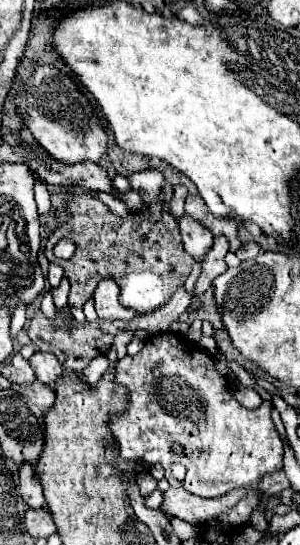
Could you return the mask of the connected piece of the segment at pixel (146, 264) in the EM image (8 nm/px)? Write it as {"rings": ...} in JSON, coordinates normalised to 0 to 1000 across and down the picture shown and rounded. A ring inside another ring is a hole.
{"rings":[[[557,336],[537,350],[537,365],[517,376],[483,376],[463,387],[443,387],[430,398],[383,398],[357,376],[303,358],[257,358],[230,369],[230,402],[203,413],[157,442],[150,468],[163,483],[190,483],[217,494],[217,508],[237,519],[230,560],[277,563],[283,552],[310,545],[310,534],[337,512],[383,512],[403,530],[403,556],[457,574],[497,574],[603,527],[643,486],[643,472],[617,464],[603,450],[603,428],[590,402],[563,391],[563,365],[577,343]],[[197,439],[237,439],[250,446],[250,468],[223,479],[190,475],[177,453]]]}

